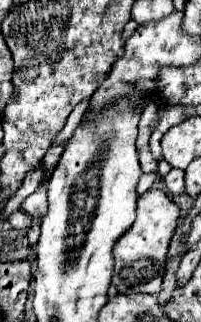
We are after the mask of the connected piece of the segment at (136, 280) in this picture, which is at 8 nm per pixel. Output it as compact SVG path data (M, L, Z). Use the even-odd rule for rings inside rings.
M149 190L143 196L139 196L135 224L113 246L113 258L115 258L113 286L121 294L137 294L137 292L157 294L157 292L161 292L167 250L169 250L169 242L175 234L179 216L181 216L179 206L165 192Z

